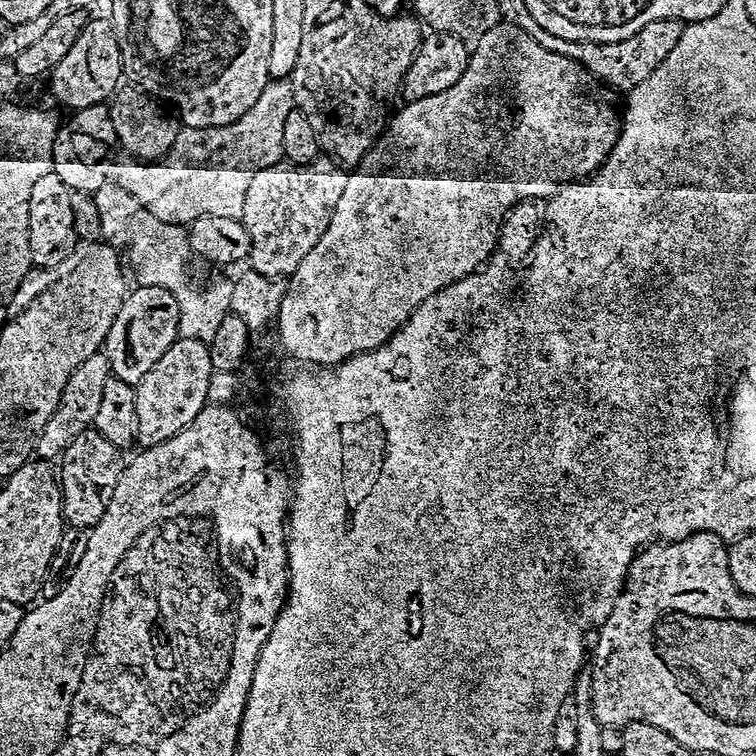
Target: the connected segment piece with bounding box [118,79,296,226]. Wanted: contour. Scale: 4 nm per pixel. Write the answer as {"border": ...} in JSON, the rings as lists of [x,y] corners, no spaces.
{"border":[[[269,79],[262,94],[258,94],[258,102],[238,122],[217,128],[181,127],[165,159],[155,162],[125,159],[125,164],[118,168],[118,181],[164,222],[187,226],[207,216],[239,220],[242,206],[246,206],[250,178],[258,170],[281,163],[282,130],[295,106],[291,83]]]}

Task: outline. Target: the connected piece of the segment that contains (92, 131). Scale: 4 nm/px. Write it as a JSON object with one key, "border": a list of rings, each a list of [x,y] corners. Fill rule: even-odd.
{"border":[[[107,103],[75,109],[68,121],[56,129],[52,147],[52,172],[66,182],[76,194],[92,194],[110,180],[114,172],[112,159],[118,153],[118,141],[112,113]]]}

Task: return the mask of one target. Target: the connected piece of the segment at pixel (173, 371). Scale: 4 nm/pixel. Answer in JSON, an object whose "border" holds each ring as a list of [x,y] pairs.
{"border":[[[189,338],[175,340],[170,346],[170,350],[166,350],[166,354],[162,354],[162,358],[158,358],[158,363],[150,370],[150,374],[146,374],[146,378],[142,378],[142,382],[135,385],[136,405],[138,406],[136,444],[141,449],[153,448],[159,444],[164,444],[170,438],[174,438],[174,434],[191,428],[194,418],[198,418],[200,411],[209,403],[208,391],[210,390],[212,373],[209,345]]]}

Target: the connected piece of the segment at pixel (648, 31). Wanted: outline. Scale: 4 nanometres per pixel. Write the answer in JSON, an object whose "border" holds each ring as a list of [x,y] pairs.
{"border":[[[655,20],[646,22],[638,34],[630,34],[630,38],[622,38],[622,42],[590,42],[589,40],[567,40],[550,34],[550,30],[544,30],[544,36],[540,36],[538,46],[546,46],[546,50],[554,50],[554,54],[562,54],[562,58],[570,58],[578,62],[594,78],[598,78],[601,84],[620,94],[627,94],[638,86],[656,67],[662,63],[678,38],[682,38],[682,30],[685,21],[682,20]]]}

